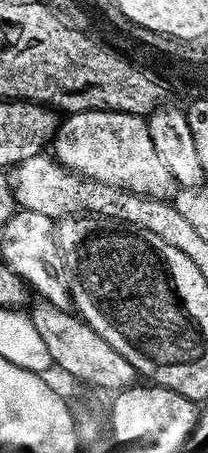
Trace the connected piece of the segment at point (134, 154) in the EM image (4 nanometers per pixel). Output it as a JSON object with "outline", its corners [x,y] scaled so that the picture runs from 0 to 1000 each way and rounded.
{"outline":[[[418,241],[389,249],[332,249],[269,278],[264,320],[264,353],[399,391],[582,408],[639,426],[697,430],[788,430],[808,415],[832,415],[817,377],[798,377],[798,360],[779,360],[779,351],[760,351],[760,333],[740,333],[712,272],[688,256],[543,249],[534,241]]]}

